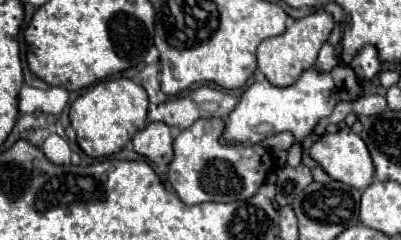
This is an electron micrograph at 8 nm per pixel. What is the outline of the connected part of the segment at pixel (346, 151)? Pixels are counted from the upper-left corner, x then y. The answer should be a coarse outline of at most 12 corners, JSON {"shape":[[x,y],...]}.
{"shape":[[350,129],[324,133],[310,157],[354,189],[372,183],[374,165]]}

